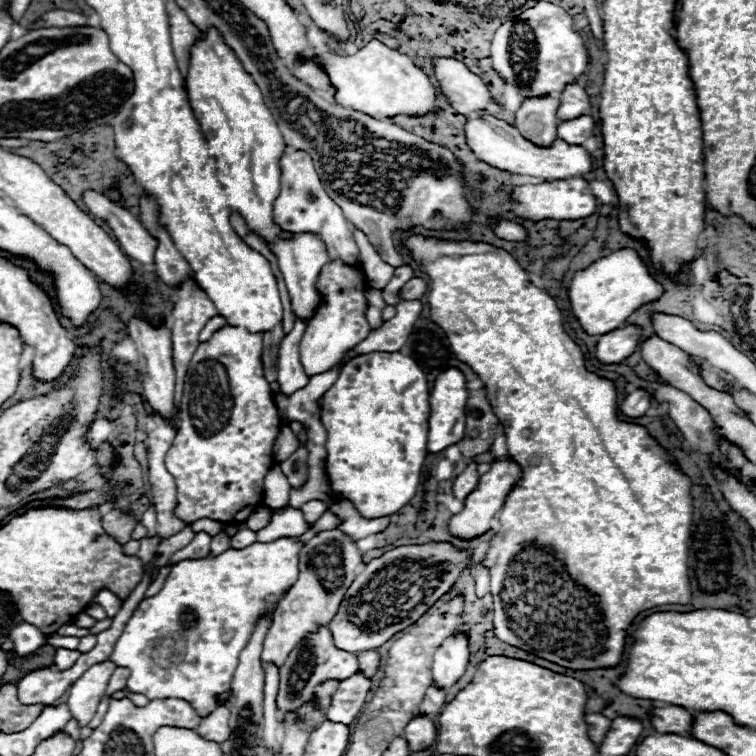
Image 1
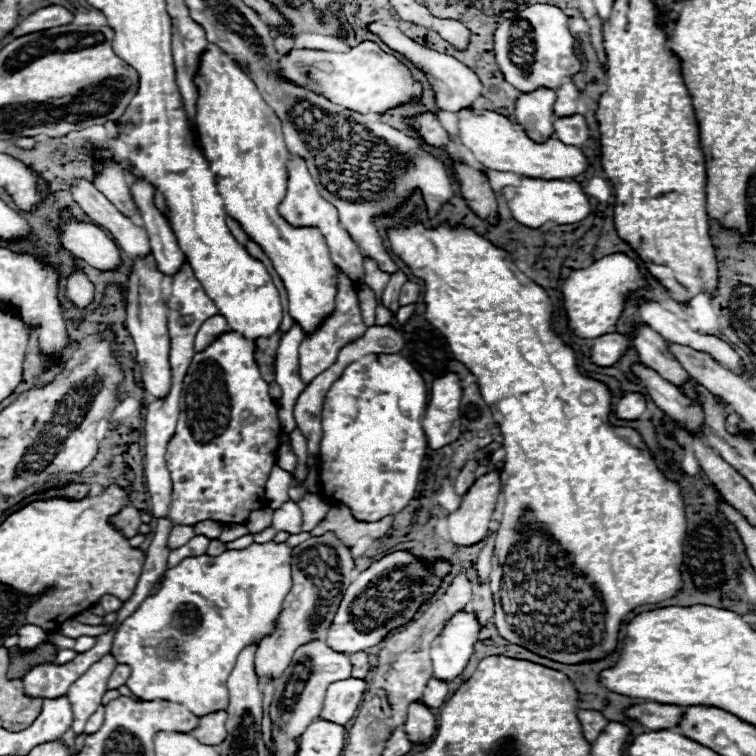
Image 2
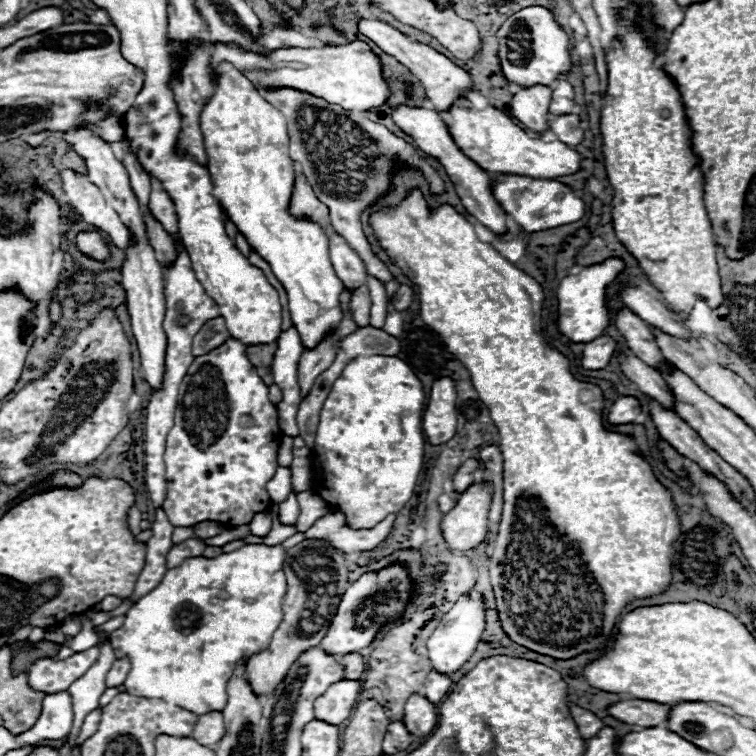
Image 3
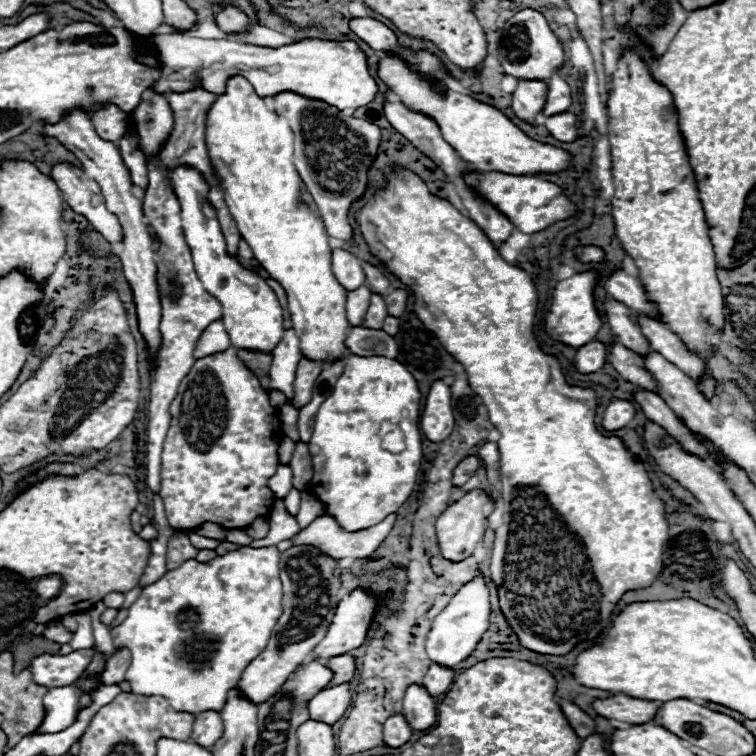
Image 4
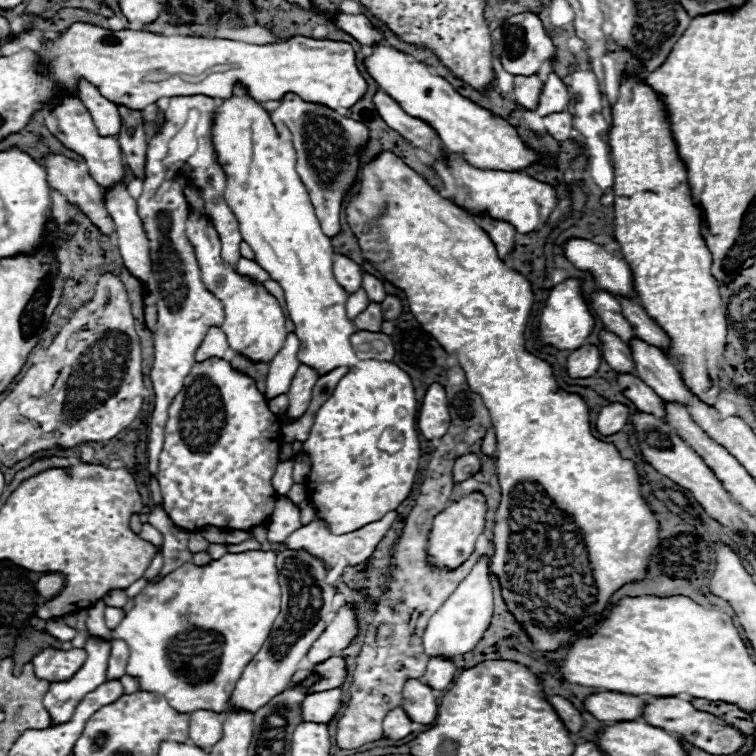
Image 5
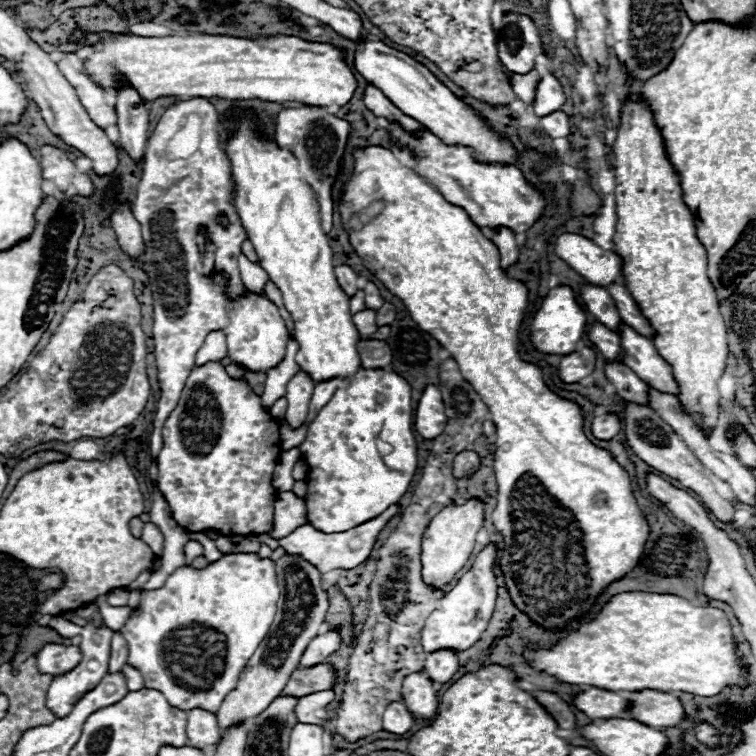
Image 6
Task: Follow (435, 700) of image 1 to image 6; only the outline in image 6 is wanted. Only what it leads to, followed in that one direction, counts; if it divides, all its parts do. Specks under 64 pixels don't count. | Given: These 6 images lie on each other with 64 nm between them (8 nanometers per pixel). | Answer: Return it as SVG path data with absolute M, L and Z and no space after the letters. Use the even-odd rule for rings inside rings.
M442 650L442 652L432 652L426 658L426 676L432 682L446 684L458 670L458 658L454 650Z

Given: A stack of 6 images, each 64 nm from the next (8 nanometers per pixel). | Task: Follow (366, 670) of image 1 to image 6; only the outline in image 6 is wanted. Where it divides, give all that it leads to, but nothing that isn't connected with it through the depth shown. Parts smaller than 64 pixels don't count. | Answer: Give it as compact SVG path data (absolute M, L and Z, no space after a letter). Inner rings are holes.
M316 664L314 668L296 670L280 696L306 696L310 692L320 692L332 688L338 680L338 672L332 664Z

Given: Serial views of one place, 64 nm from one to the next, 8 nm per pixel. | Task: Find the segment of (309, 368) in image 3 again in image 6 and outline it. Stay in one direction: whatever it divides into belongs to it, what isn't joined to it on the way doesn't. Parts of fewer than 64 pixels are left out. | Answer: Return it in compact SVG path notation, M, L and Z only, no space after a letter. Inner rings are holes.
M302 370L290 380L288 392L286 392L286 400L288 400L286 422L292 428L298 428L306 420L312 390L314 390L314 380L310 380L310 376L306 372L302 372Z

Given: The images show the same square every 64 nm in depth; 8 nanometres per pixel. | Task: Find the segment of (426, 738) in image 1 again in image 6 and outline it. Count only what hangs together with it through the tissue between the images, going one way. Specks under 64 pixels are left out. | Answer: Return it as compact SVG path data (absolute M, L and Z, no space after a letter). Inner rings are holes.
M424 672L406 676L402 686L402 700L410 708L410 712L422 720L428 720L436 714L438 694L434 682L430 682Z

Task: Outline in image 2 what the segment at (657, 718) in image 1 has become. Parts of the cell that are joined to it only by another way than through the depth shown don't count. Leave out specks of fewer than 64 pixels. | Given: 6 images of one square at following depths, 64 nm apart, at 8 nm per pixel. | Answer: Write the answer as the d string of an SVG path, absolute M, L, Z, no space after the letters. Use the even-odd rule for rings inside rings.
M642 702L628 710L630 718L636 718L646 728L652 730L666 730L666 728L678 728L680 718L684 714L684 708L672 706L672 704L656 704L656 702Z

